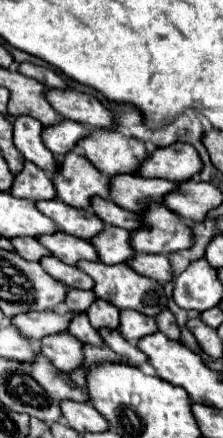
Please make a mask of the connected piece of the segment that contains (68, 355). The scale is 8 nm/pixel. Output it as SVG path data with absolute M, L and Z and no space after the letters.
M62 332L60 336L46 336L42 344L42 354L60 370L60 372L74 372L76 368L82 368L84 362L84 350L82 342L76 340L72 334Z

